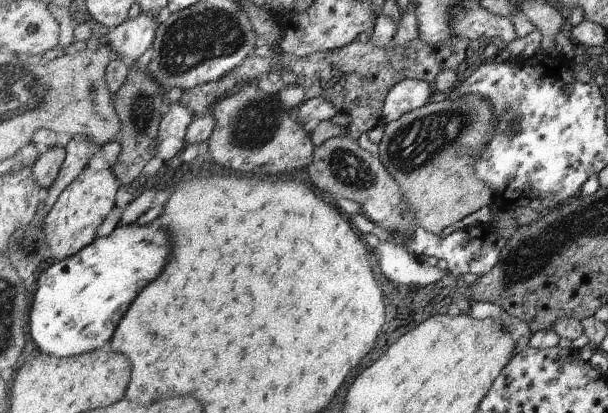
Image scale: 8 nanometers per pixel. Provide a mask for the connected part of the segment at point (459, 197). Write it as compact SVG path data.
M480 93L454 94L438 104L428 102L386 125L379 158L401 182L407 201L415 206L419 226L440 236L447 226L492 204L496 190L476 176L475 155L496 136L497 130L491 102Z

